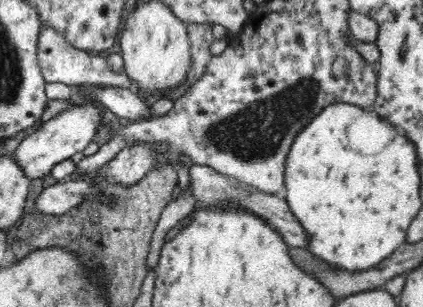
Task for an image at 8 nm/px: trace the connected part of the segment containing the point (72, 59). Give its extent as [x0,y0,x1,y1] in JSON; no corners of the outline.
[37,27,139,95]

